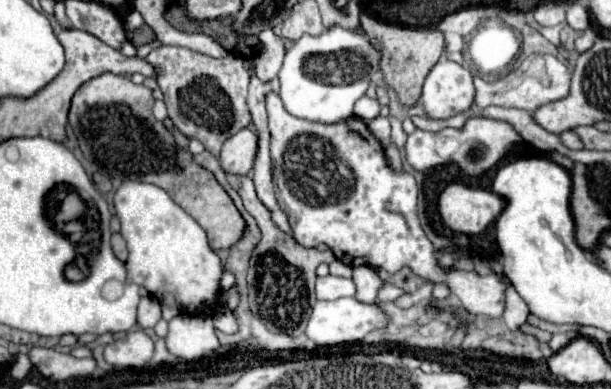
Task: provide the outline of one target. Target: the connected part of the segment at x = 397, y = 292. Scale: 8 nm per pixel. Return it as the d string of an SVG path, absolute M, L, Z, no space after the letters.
M384 282L382 288L378 290L378 300L384 300L384 302L394 302L398 296L402 296L402 290Z

